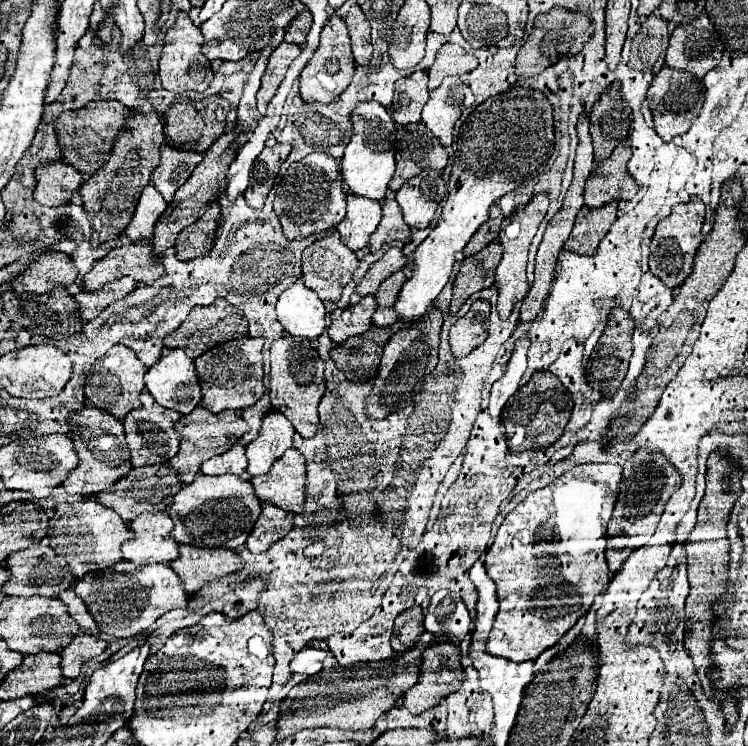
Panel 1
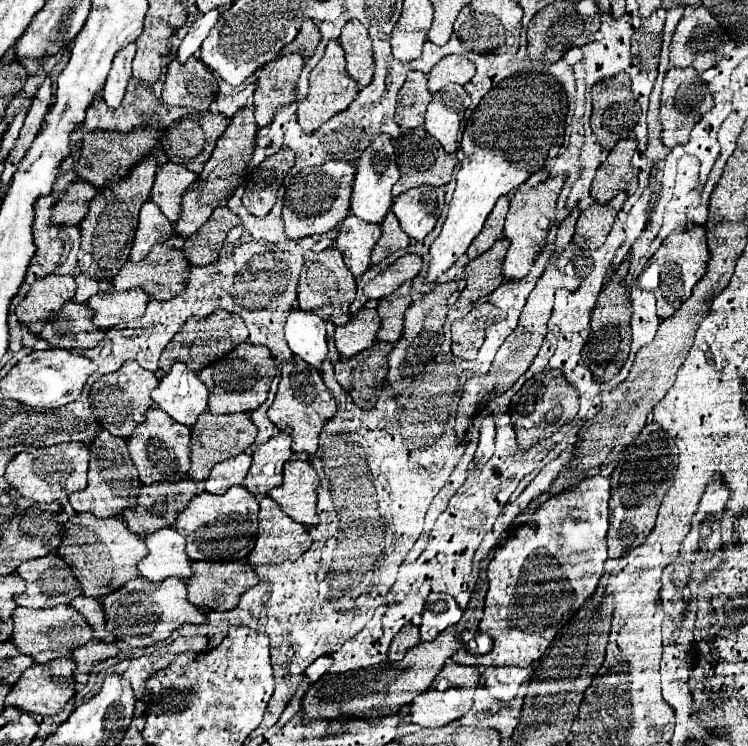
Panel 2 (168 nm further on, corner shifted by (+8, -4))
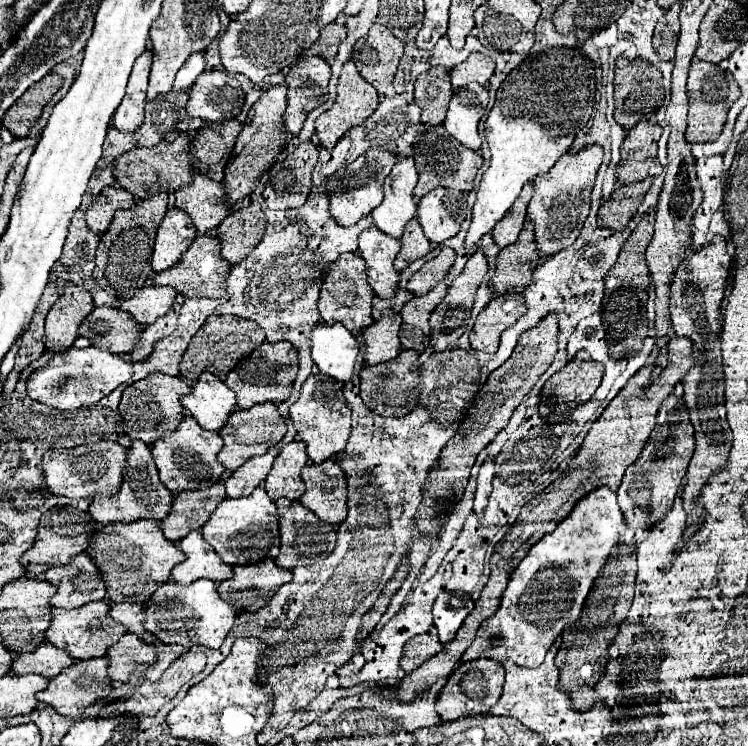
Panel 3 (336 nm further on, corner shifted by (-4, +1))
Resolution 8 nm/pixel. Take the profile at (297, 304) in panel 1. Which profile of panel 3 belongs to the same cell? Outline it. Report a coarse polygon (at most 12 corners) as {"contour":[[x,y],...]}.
{"contour":[[340,323],[310,331],[312,361],[324,375],[352,379],[360,343]]}

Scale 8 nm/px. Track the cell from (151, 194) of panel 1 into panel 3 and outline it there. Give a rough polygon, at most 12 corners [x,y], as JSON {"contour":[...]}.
{"contour":[[170,207],[156,233],[152,269],[178,261],[196,237],[182,209]]}

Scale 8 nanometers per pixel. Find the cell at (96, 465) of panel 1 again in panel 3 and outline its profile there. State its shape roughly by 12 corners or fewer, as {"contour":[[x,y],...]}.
{"contour":[[132,439],[116,497],[92,499],[100,523],[160,521],[168,491],[146,443]]}

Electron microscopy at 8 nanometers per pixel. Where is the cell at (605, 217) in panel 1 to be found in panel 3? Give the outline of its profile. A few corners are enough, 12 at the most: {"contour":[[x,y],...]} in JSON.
{"contour":[[652,177],[622,185],[598,211],[604,229],[626,229]]}

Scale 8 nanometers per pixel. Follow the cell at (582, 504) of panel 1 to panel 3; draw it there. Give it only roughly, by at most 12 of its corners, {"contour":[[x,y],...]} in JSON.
{"contour":[[616,491],[582,497],[510,573],[462,661],[538,667],[618,543]]}

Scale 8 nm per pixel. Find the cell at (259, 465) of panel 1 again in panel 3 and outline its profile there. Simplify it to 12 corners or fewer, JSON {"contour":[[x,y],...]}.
{"contour":[[304,441],[284,445],[264,481],[272,501],[304,493]]}

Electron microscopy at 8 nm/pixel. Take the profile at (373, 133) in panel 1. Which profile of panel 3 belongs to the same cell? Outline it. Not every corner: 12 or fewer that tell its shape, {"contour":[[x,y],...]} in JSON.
{"contour":[[398,157],[372,211],[380,231],[400,239],[416,215],[412,157]]}

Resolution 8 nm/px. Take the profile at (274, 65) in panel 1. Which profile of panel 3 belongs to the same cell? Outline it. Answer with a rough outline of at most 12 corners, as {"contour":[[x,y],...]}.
{"contour":[[302,57],[286,73],[284,127],[298,133],[326,101],[330,65]]}

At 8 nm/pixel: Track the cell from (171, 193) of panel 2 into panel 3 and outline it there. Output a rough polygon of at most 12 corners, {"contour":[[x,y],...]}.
{"contour":[[204,173],[176,189],[200,235],[230,213],[226,189]]}

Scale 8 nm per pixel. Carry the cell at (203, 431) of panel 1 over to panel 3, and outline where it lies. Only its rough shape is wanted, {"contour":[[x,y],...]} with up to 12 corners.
{"contour":[[274,403],[232,411],[220,435],[226,471],[286,433]]}

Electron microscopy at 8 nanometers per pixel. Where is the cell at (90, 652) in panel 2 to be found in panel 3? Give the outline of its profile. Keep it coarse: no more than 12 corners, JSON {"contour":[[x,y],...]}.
{"contour":[[132,633],[108,649],[108,677],[126,683],[138,663],[156,661],[154,645]]}

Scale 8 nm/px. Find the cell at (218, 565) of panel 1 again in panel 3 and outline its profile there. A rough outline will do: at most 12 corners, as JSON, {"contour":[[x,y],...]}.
{"contour":[[272,559],[234,565],[218,593],[240,611],[256,611],[292,579]]}

